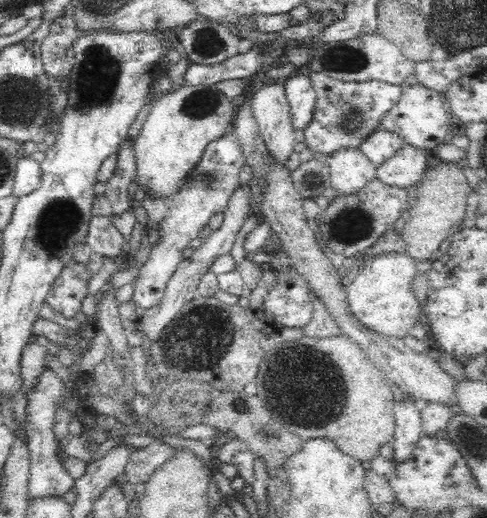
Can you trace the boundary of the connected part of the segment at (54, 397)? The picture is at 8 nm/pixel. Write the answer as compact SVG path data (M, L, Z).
M44 367L41 377L37 380L37 385L27 394L27 407L23 418L24 437L28 443L30 451L30 472L29 472L29 499L46 498L54 496L62 498L75 486L72 479L64 469L63 462L59 457L59 450L54 431L54 418L56 418L56 406L60 400L60 394L64 393L62 380L47 367Z

